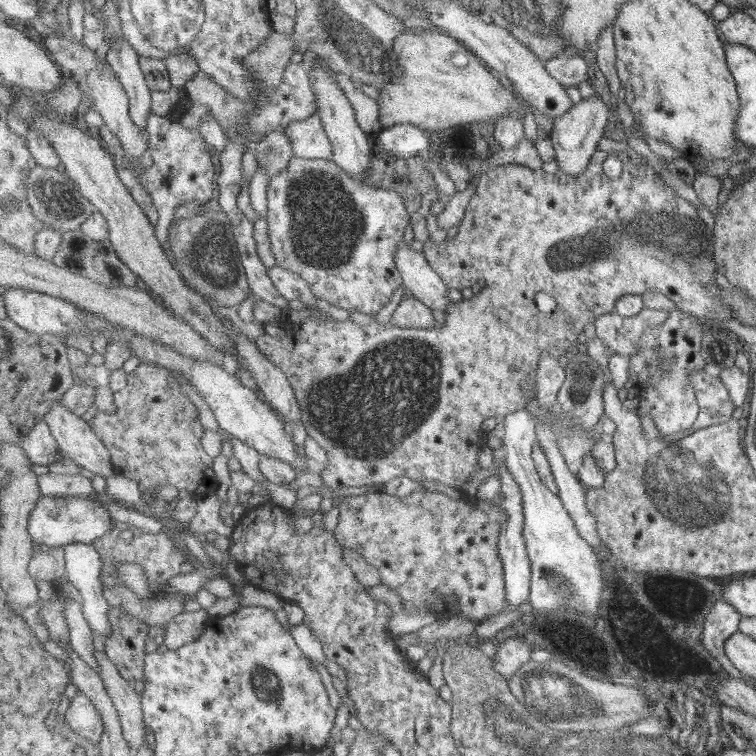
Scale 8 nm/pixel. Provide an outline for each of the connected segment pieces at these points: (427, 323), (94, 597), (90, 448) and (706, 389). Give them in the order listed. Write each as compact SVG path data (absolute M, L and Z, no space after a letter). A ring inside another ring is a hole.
M413 294L402 297L395 310L390 315L390 325L401 329L412 328L435 328L438 326L433 309L421 302Z
M73 543L66 545L65 551L66 580L78 589L82 597L83 612L91 628L103 640L107 640L113 634L113 625L111 625L108 613L111 606L104 595L105 586L102 582L104 563L102 562L102 556L93 544Z
M55 402L53 407L45 414L44 421L50 427L53 437L57 440L60 450L64 453L63 456L73 461L74 466L86 469L101 478L107 478L113 473L114 465L111 463L111 456L105 444L101 442L99 436L95 436L91 430L90 424L85 422L83 418L75 416L73 412L69 412L67 406L59 402Z
M699 369L691 373L691 382L693 382L695 398L698 403L698 416L695 425L686 432L678 433L677 436L664 436L663 440L667 443L683 441L685 437L694 434L695 431L721 425L731 420L734 406L722 379Z

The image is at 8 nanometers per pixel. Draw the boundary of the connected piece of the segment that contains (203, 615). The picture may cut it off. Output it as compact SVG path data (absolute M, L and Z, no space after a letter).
M201 608L175 616L162 636L163 649L179 650L186 644L193 643L205 632L209 620L210 614Z

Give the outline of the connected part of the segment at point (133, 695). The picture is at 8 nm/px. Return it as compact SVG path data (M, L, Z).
M95 650L95 655L99 661L99 674L119 713L124 737L129 746L137 751L146 744L145 732L148 727L142 708L142 693L135 692L133 685L119 674L117 666L109 660L105 652Z

